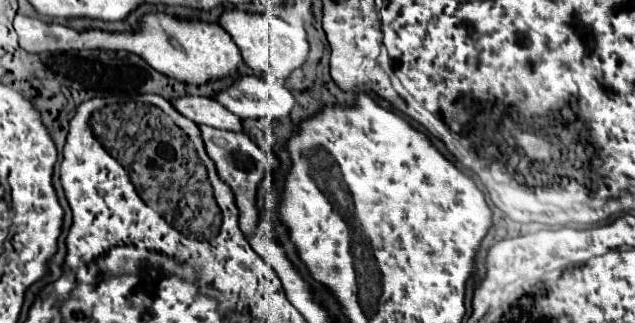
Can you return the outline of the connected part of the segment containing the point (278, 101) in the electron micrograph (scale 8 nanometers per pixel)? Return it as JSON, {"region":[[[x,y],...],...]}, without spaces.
{"region":[[[241,75],[237,81],[213,95],[225,109],[241,119],[283,119],[297,107],[293,93],[279,81]]]}

